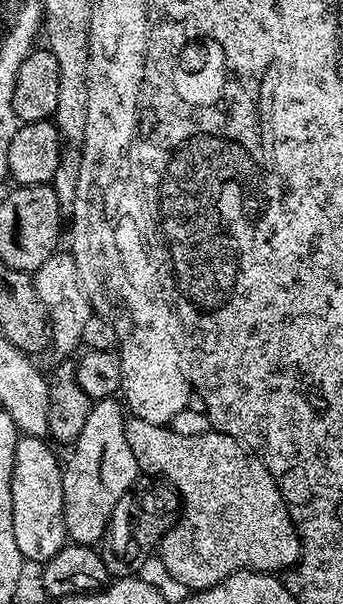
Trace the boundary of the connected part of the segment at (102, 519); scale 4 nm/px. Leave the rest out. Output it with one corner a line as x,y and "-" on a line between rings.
119,398
97,399
86,417
86,425
71,448
72,456
62,470
62,501
64,524
68,539
83,547
99,544
108,531
108,522
114,513
114,505
131,491
141,474
140,466
130,453
126,441
126,411

